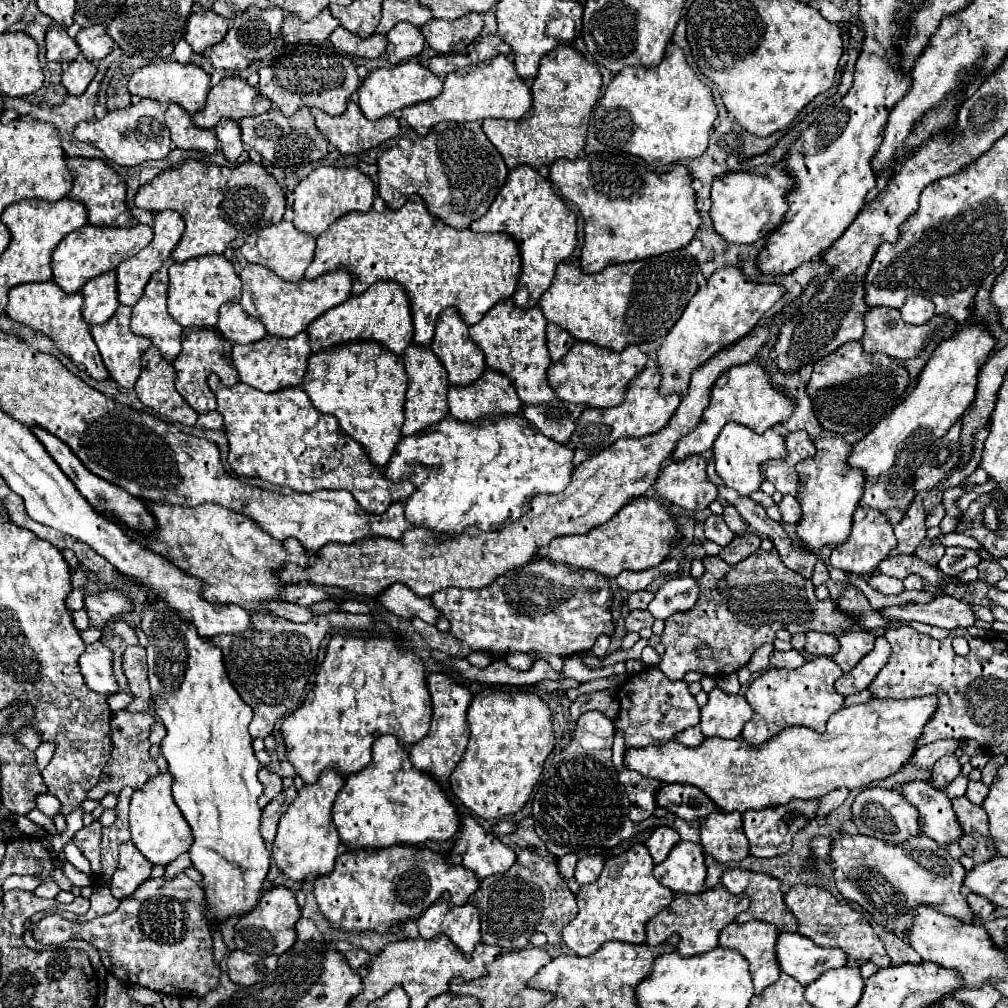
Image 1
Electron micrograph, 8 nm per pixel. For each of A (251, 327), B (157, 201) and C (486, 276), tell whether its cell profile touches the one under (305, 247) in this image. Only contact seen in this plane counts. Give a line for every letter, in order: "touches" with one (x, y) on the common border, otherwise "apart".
A: apart
B: touches (258, 230)
C: touches (312, 257)

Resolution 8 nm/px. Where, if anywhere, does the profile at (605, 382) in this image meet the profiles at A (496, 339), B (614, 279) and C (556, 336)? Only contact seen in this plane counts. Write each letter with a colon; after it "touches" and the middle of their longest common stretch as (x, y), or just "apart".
A: touches (548, 381)
B: touches (607, 348)
C: touches (565, 354)

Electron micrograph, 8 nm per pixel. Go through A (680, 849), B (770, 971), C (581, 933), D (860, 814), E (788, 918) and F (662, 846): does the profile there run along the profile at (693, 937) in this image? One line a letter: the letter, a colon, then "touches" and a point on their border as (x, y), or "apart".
A: touches (690, 893)
B: touches (721, 930)
C: touches (655, 916)
D: apart
E: touches (737, 894)
F: apart

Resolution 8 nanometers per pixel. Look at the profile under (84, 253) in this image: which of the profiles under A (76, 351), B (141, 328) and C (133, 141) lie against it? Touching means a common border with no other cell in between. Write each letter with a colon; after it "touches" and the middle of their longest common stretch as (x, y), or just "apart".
A: touches (62, 289)
B: apart
C: apart

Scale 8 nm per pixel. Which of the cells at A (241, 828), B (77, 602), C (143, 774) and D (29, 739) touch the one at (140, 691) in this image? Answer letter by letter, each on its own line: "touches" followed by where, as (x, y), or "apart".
A: touches (148, 677)
B: apart
C: touches (134, 712)
D: apart

